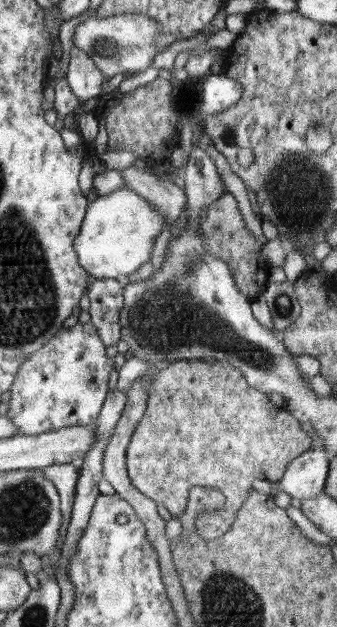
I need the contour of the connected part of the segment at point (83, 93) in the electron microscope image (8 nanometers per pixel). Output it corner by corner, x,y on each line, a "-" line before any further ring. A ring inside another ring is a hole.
75,47
67,49
67,57
69,57
69,67
65,73
65,81
69,83
71,93
75,93
83,103
87,99
99,99
105,77
97,69
97,65
89,59
87,53

